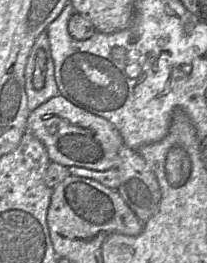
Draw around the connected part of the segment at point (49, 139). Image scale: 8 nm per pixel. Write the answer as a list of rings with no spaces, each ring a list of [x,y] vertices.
[[[61,94],[29,113],[27,131],[45,146],[51,162],[66,167],[77,166],[95,171],[117,169],[118,152],[124,145],[119,131],[113,124],[75,106]]]

